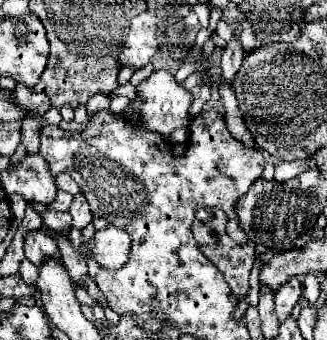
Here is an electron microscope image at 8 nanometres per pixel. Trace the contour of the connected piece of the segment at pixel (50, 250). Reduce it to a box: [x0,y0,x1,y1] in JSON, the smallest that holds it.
[24,230,62,268]

